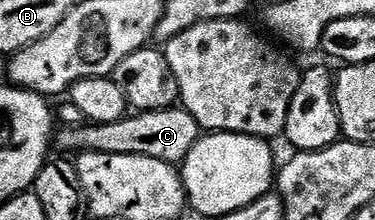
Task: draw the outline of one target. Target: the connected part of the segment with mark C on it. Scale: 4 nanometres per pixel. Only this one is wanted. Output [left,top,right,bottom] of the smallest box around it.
[53,107,201,163]

